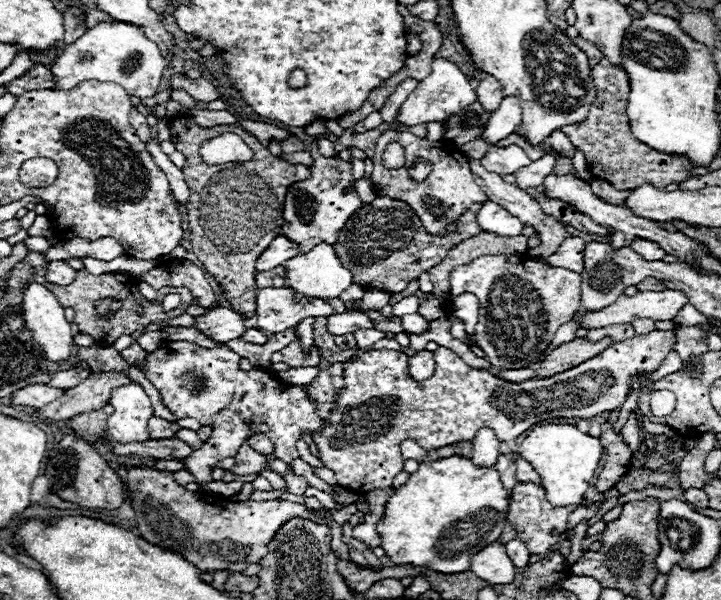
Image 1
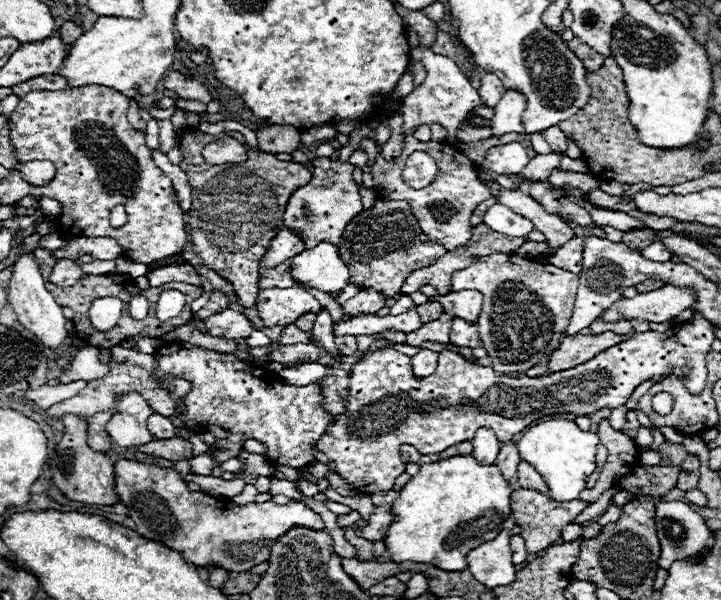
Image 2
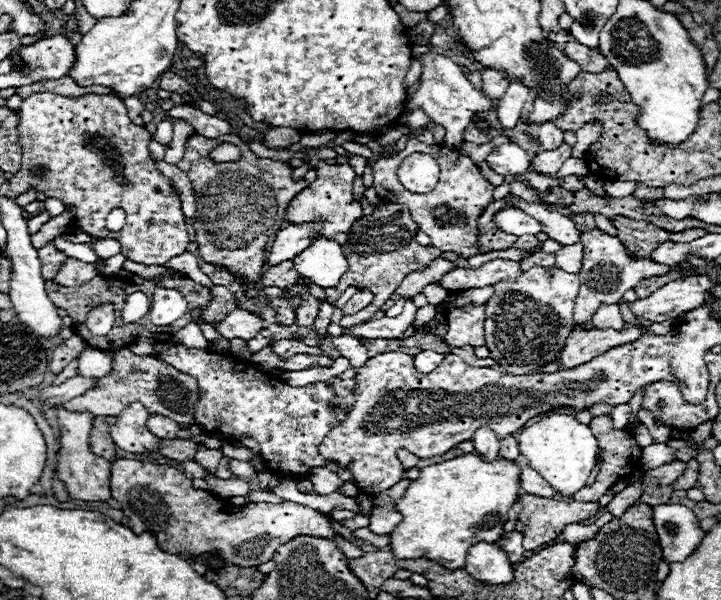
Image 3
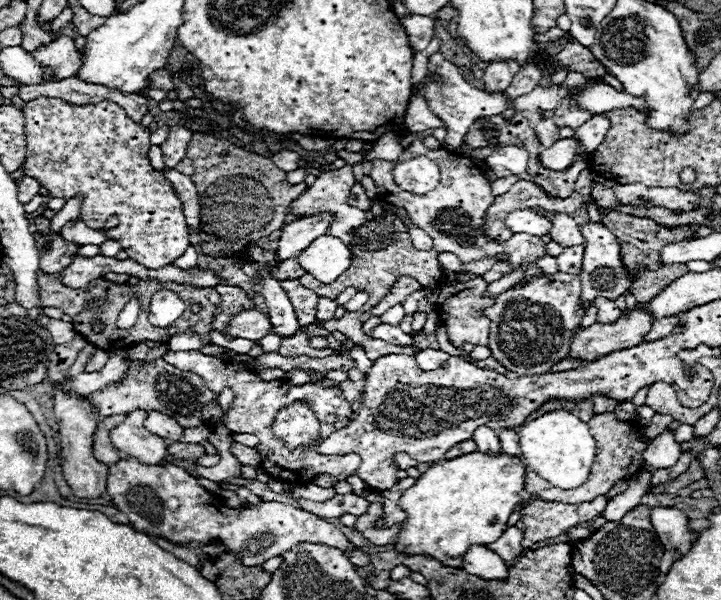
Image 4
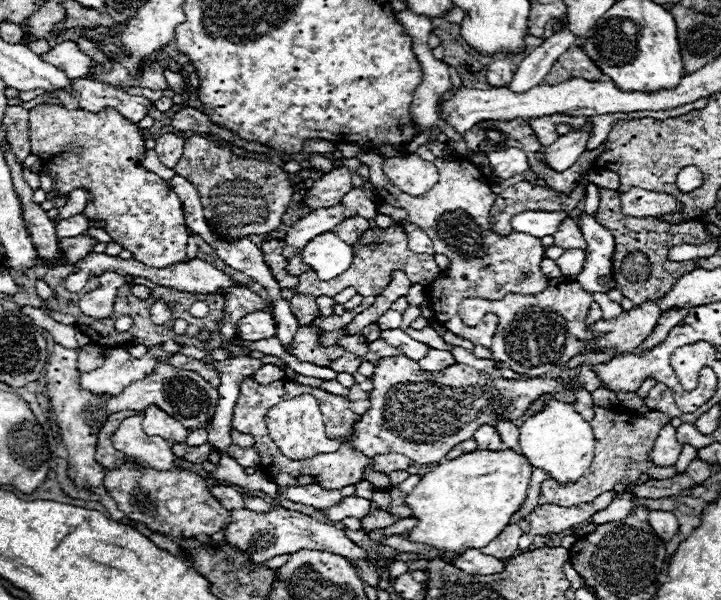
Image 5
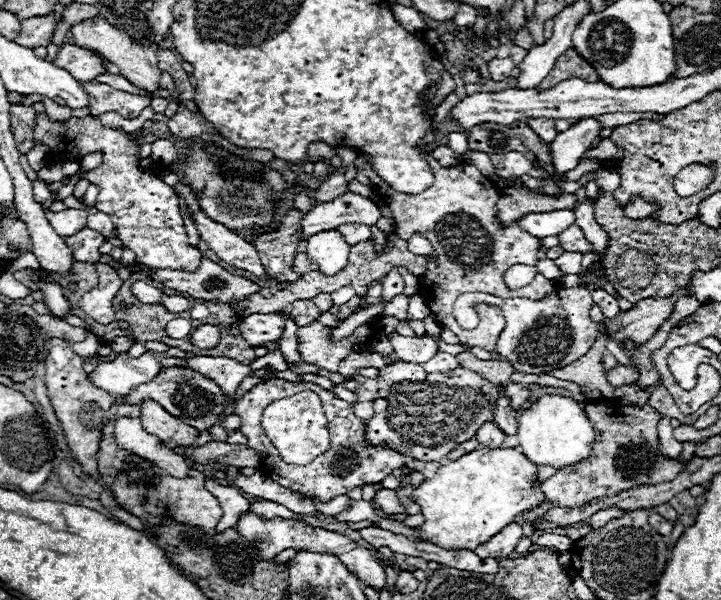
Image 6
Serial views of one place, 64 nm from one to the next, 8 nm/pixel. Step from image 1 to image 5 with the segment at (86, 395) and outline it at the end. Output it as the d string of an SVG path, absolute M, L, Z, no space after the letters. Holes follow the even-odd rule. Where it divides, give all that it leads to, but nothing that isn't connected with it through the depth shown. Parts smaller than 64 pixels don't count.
M156 360L156 370L152 374L148 374L146 378L142 378L138 382L132 382L120 394L114 394L114 396L108 394L104 410L108 414L120 412L120 410L142 412L144 408L154 404L160 410L164 410L166 414L172 414L172 418L182 422L182 426L196 430L196 428L206 428L210 424L210 420L214 418L216 402L218 402L218 390L212 388L202 376L198 376L196 372L190 372L190 370L178 370L162 360Z

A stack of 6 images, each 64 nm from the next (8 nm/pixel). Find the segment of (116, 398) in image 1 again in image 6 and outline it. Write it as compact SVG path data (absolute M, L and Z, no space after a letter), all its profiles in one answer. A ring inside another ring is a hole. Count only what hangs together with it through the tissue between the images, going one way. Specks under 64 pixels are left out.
M139 418L116 420L114 438L122 450L128 450L140 458L150 460L154 466L162 468L164 472L168 472L172 476L184 478L190 472L190 468L186 466L186 460L182 456L174 454L172 448L168 448L164 442L160 442L160 438L144 432Z

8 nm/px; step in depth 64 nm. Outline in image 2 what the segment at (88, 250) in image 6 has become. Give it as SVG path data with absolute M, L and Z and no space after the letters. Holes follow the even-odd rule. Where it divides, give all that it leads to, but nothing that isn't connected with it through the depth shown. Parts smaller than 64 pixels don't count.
M36 248L36 250L34 250L34 258L36 258L38 266L40 266L42 278L44 278L44 280L48 280L50 272L52 272L52 266L56 264L56 260L52 258L52 252L48 252L48 250L42 250L42 248Z

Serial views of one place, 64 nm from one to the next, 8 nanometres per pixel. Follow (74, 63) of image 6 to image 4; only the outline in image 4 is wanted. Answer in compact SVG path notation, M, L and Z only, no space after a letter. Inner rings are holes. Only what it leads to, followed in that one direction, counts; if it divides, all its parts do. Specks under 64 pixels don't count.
M60 36L52 40L46 46L40 46L30 52L34 60L38 60L42 66L52 68L56 78L70 78L76 76L76 72L82 66L82 54L76 50L74 40L68 36Z

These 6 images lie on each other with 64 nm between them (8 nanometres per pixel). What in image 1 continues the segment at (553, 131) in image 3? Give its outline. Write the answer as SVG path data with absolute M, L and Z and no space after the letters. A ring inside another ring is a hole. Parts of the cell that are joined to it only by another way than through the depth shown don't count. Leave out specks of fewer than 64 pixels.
M560 130L552 132L548 140L550 140L552 148L554 148L556 152L560 152L562 156L566 156L566 158L572 158L572 156L574 156L574 152L576 152L576 146L574 146L574 144L570 142L570 138L568 138L566 134L562 134Z

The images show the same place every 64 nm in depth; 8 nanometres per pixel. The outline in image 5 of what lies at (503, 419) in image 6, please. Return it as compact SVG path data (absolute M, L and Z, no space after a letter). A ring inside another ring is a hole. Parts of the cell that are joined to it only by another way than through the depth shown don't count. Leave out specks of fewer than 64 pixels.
M500 422L500 426L496 426L500 438L502 438L502 448L504 450L514 450L520 452L518 446L518 426L512 422Z

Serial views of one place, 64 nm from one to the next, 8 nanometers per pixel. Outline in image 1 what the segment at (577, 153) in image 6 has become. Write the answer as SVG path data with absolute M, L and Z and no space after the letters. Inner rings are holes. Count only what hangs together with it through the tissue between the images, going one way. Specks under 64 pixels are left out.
M546 154L546 156L542 156L540 160L534 160L530 166L522 166L520 170L514 172L514 176L516 176L516 186L518 186L520 190L526 190L526 192L530 192L530 190L542 186L544 178L552 172L554 164L556 164L556 158L554 158L552 154Z

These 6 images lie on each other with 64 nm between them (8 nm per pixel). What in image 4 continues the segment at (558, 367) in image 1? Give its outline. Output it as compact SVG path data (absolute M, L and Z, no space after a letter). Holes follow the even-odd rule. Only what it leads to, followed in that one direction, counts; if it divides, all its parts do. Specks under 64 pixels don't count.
M632 310L630 316L620 316L620 320L614 324L592 324L572 336L568 358L594 360L610 354L612 350L636 346L644 340L650 328L652 318L644 310Z

